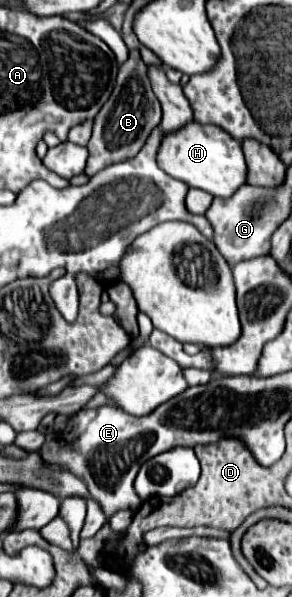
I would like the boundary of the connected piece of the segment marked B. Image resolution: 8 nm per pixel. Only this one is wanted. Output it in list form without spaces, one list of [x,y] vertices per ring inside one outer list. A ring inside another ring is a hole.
[[[130,49],[128,59],[120,65],[110,99],[104,103],[102,111],[94,117],[92,139],[88,143],[90,157],[88,157],[88,165],[84,173],[96,175],[98,171],[106,169],[112,163],[132,159],[146,143],[150,131],[160,125],[160,119],[162,119],[162,109],[160,109],[158,97],[154,95],[150,87],[148,65],[142,61],[140,49]]]

